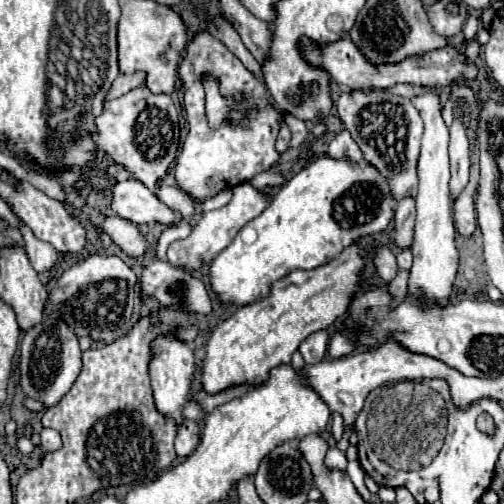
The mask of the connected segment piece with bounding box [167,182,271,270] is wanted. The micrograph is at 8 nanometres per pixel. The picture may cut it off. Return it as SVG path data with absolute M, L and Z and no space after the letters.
M239 184L233 188L233 198L227 206L219 208L219 210L213 210L213 212L205 212L201 216L201 220L197 222L197 226L193 228L193 232L185 238L185 240L177 240L173 244L169 244L167 248L167 260L173 264L173 266L179 266L183 270L193 270L193 268L199 268L203 260L211 260L215 258L223 248L227 248L235 234L255 216L259 216L271 202L271 194L269 192L261 192L261 190L255 190L251 184Z

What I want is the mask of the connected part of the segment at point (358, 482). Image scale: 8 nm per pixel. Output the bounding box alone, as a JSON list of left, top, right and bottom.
[346,460,371,502]

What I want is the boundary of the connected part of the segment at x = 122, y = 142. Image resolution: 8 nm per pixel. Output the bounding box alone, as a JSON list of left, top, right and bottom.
[91,86,179,188]

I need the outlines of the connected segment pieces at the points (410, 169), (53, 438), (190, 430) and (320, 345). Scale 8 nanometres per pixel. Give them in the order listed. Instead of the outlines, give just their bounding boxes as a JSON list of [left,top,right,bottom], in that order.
[[335,90,423,200],[39,428,61,456],[175,420,199,458],[299,330,327,364]]

